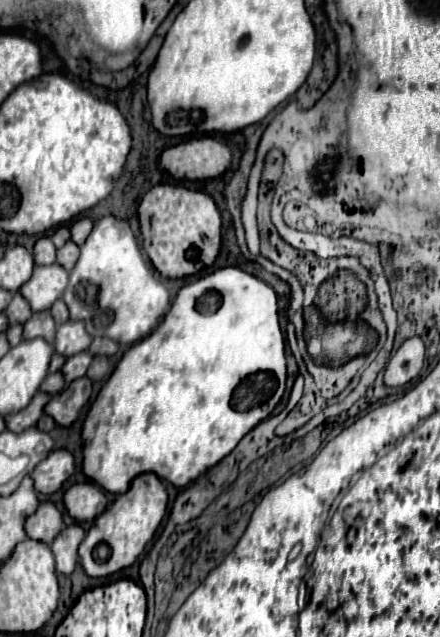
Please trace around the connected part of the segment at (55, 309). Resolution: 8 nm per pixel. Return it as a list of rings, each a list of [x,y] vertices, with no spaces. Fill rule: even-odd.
[[[57,299],[57,303],[53,303],[53,307],[51,307],[51,315],[53,315],[53,319],[55,319],[57,325],[69,321],[69,311],[67,311],[63,299]]]

